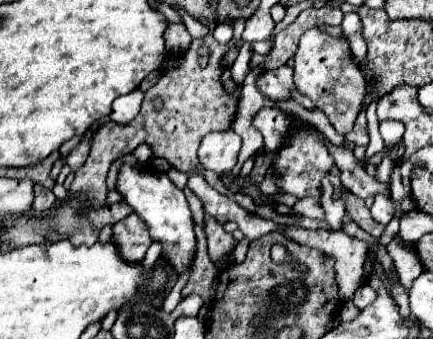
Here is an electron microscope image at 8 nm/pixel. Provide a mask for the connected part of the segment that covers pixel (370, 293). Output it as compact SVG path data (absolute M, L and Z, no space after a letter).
M360 287L360 289L354 293L352 303L354 303L358 309L364 309L364 307L368 307L374 299L376 299L376 289L374 289L374 287Z

